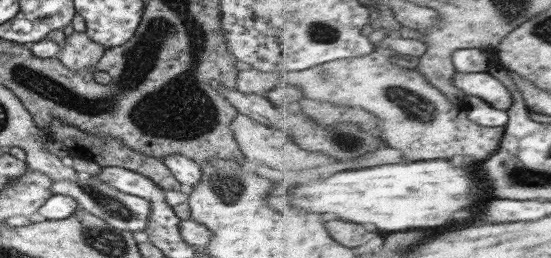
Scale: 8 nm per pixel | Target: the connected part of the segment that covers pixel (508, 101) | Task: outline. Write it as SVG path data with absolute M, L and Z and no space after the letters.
M489 72L459 74L453 78L453 83L463 90L466 96L479 96L491 106L509 112L513 105L513 96L510 90L499 79Z

